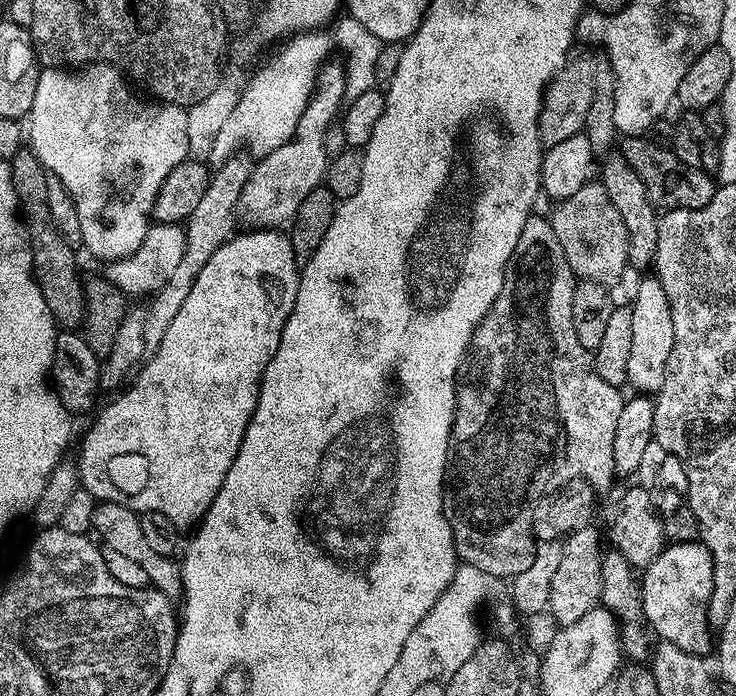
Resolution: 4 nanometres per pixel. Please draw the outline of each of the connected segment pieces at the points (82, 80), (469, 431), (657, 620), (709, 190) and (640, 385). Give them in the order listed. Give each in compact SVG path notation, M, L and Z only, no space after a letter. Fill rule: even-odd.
M90 64L83 70L44 68L36 77L34 102L26 117L26 140L32 152L76 199L83 251L103 262L126 258L142 246L160 187L174 166L190 156L187 111L165 102L147 104L124 88L124 83L125 77L111 64Z
M539 214L528 217L526 226L522 226L522 238L518 238L518 246L510 258L508 268L504 272L504 281L498 294L498 298L490 306L486 318L476 328L472 335L472 347L470 349L470 368L472 364L472 377L461 383L456 390L456 417L452 423L450 442L446 449L446 461L448 464L446 495L444 498L444 512L450 522L450 530L454 538L457 561L478 566L478 570L486 570L486 574L501 578L513 578L521 574L530 566L534 558L537 541L533 537L532 523L534 522L535 507L543 500L554 496L561 489L569 487L576 481L584 481L592 485L596 490L608 488L616 476L614 466L614 429L618 427L618 418L622 415L622 406L626 399L621 389L610 386L610 382L602 382L602 378L596 373L596 362L593 353L578 342L578 334L574 334L574 318L570 318L570 302L576 289L578 280L572 275L570 262L566 262L566 254L562 250L562 242L558 242L558 234L554 234L551 219L544 220ZM480 508L504 508L504 540L500 540L500 552L496 552L496 540L488 540L488 524L492 520L480 520Z
M669 543L642 572L640 593L647 627L655 635L657 632L660 640L674 642L674 646L686 650L686 654L707 657L714 648L714 632L708 626L713 578L712 559L703 543Z
M630 136L623 143L619 145L619 155L624 157L625 162L629 163L635 174L641 178L649 202L657 209L701 208L706 206L706 202L710 202L710 198L714 198L717 181L703 168L691 168L686 161L679 160L672 148L658 146L652 139L644 136Z
M654 274L639 277L637 297L630 305L631 341L630 358L626 365L628 384L636 387L640 394L658 394L662 382L666 382L666 366L670 362L670 350L674 350L674 330L672 319L668 316L668 299L664 296L662 282Z

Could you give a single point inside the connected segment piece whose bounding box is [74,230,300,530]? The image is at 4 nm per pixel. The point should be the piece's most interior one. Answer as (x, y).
(165, 445)

